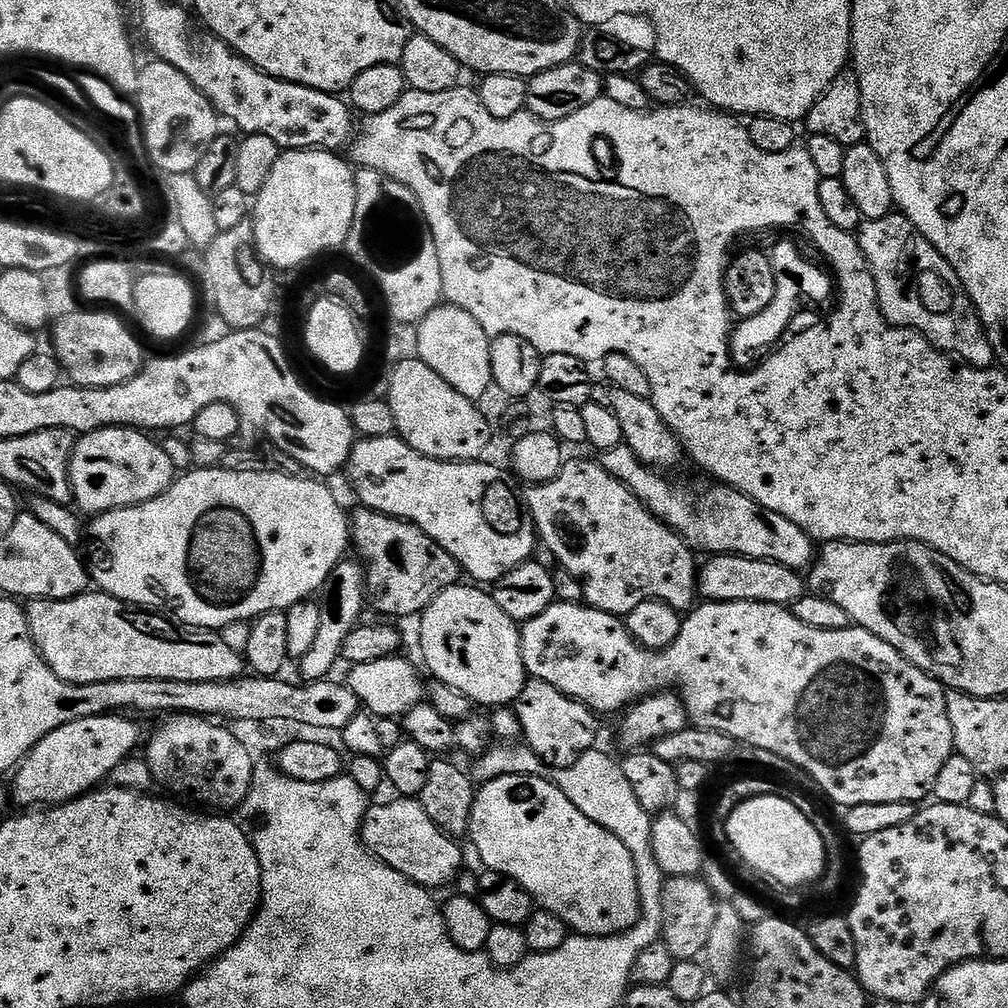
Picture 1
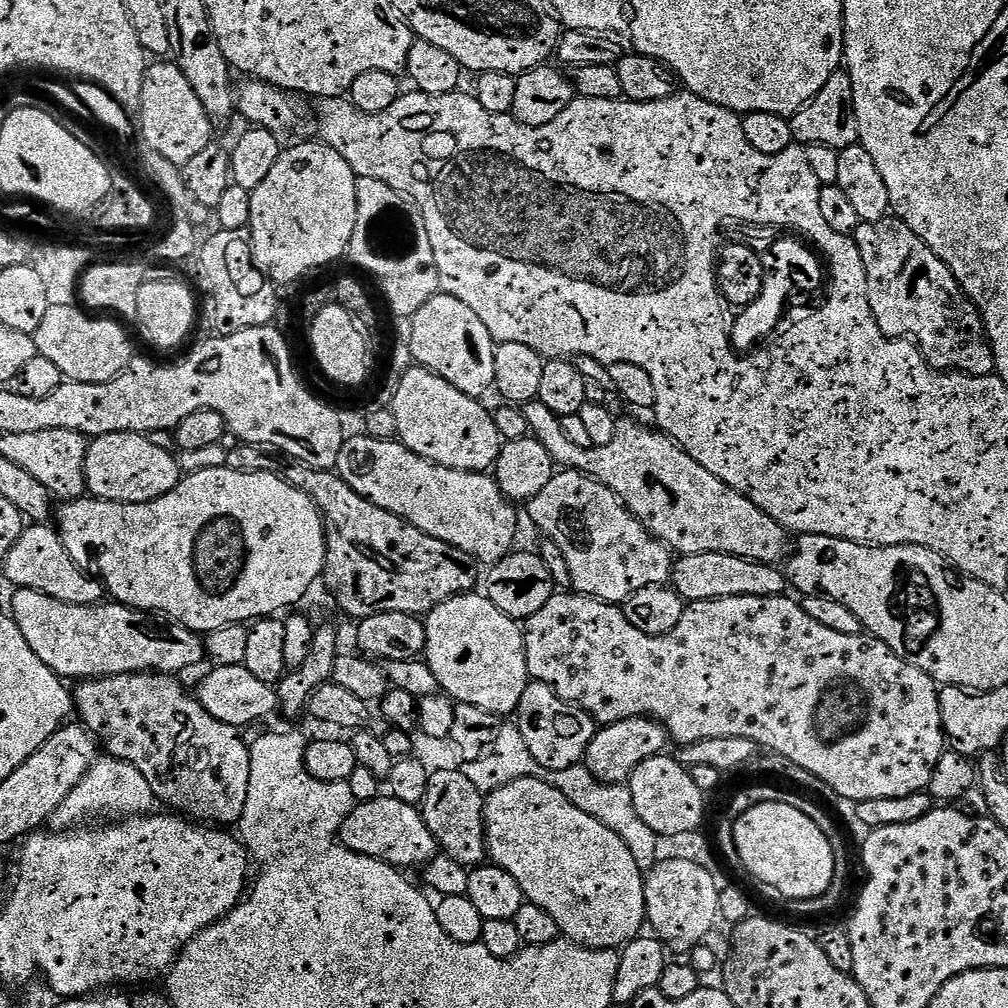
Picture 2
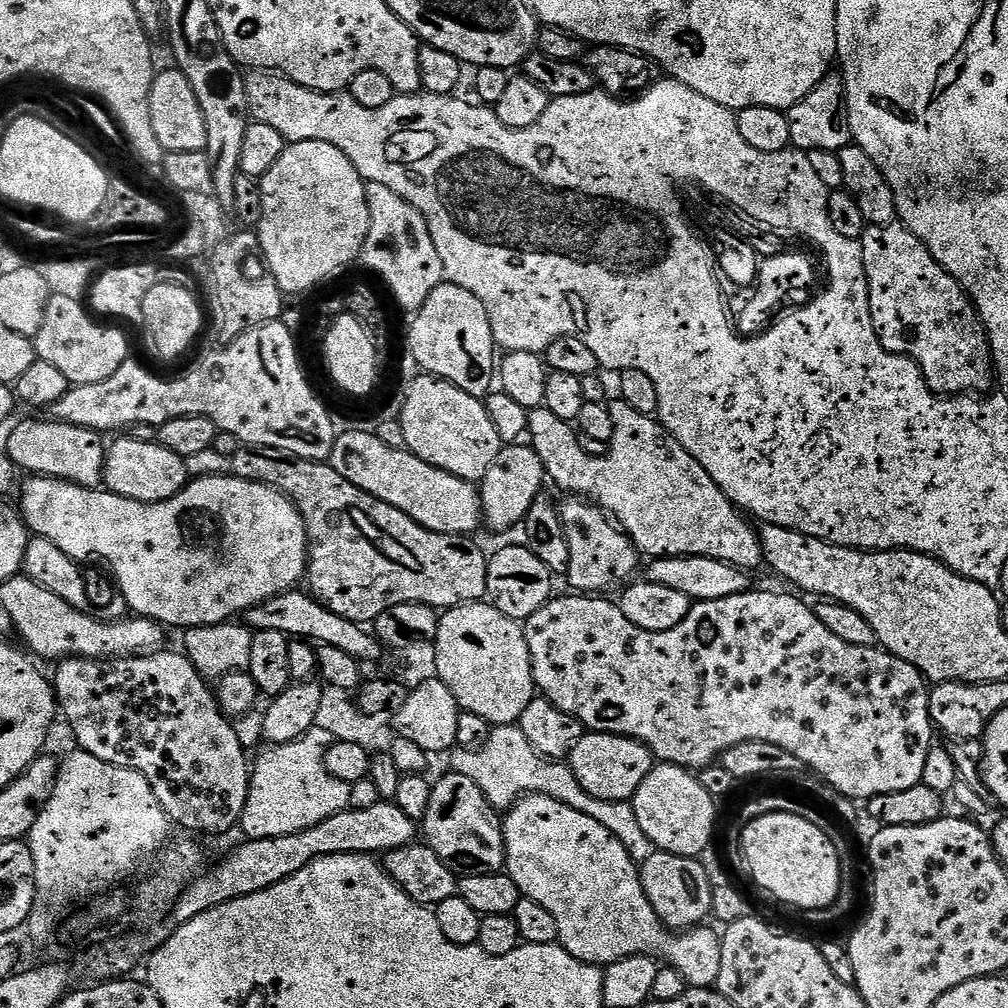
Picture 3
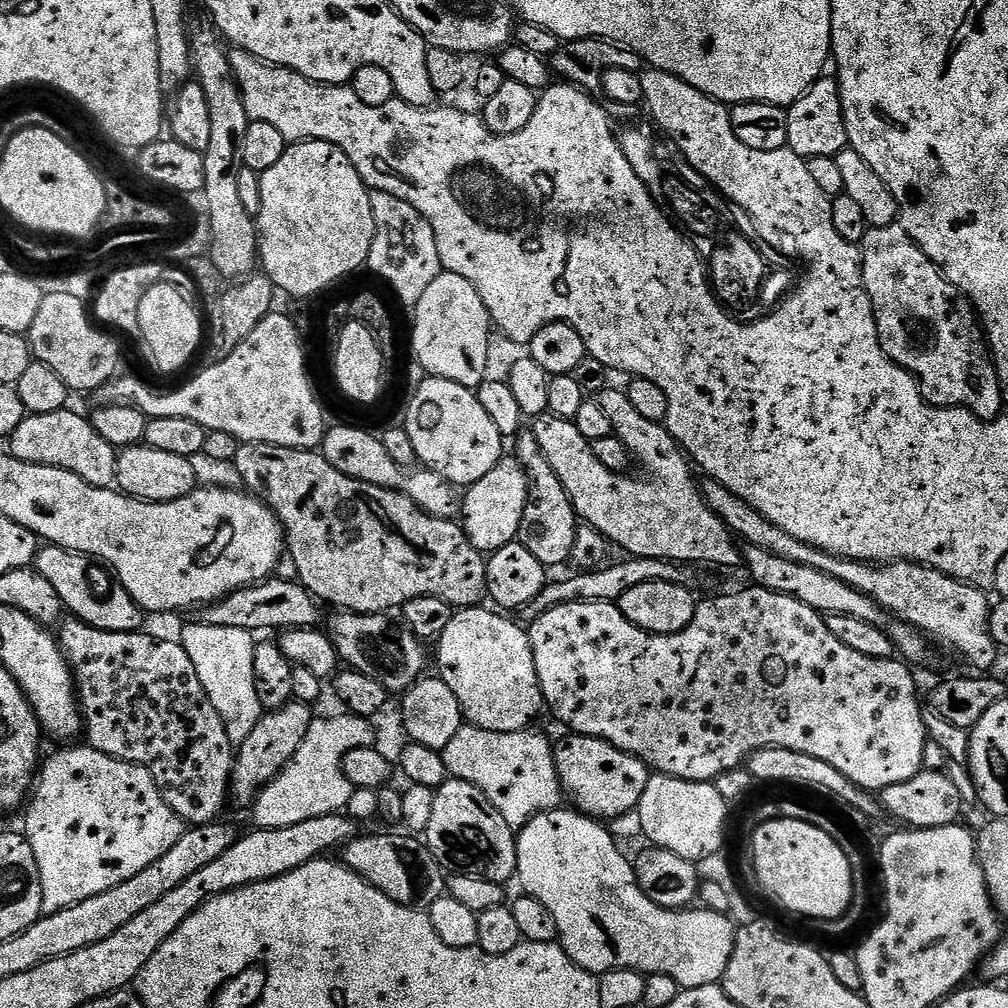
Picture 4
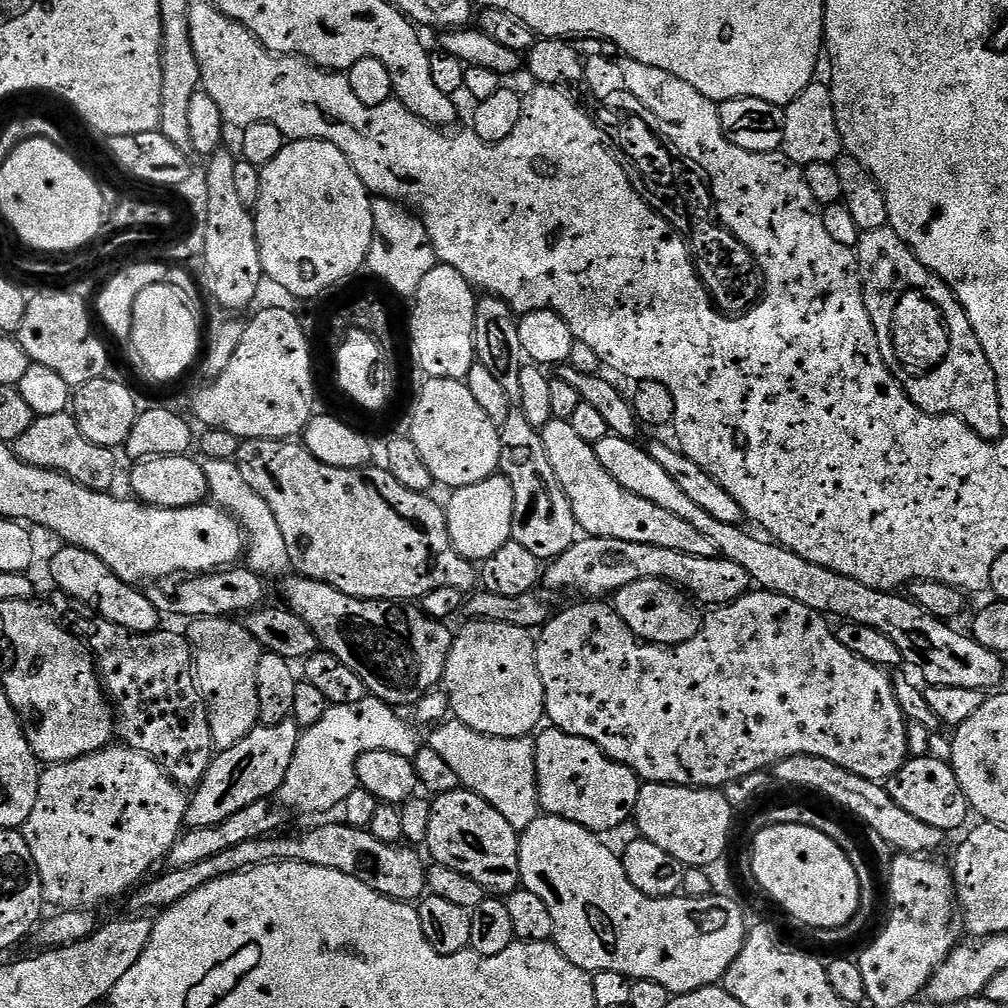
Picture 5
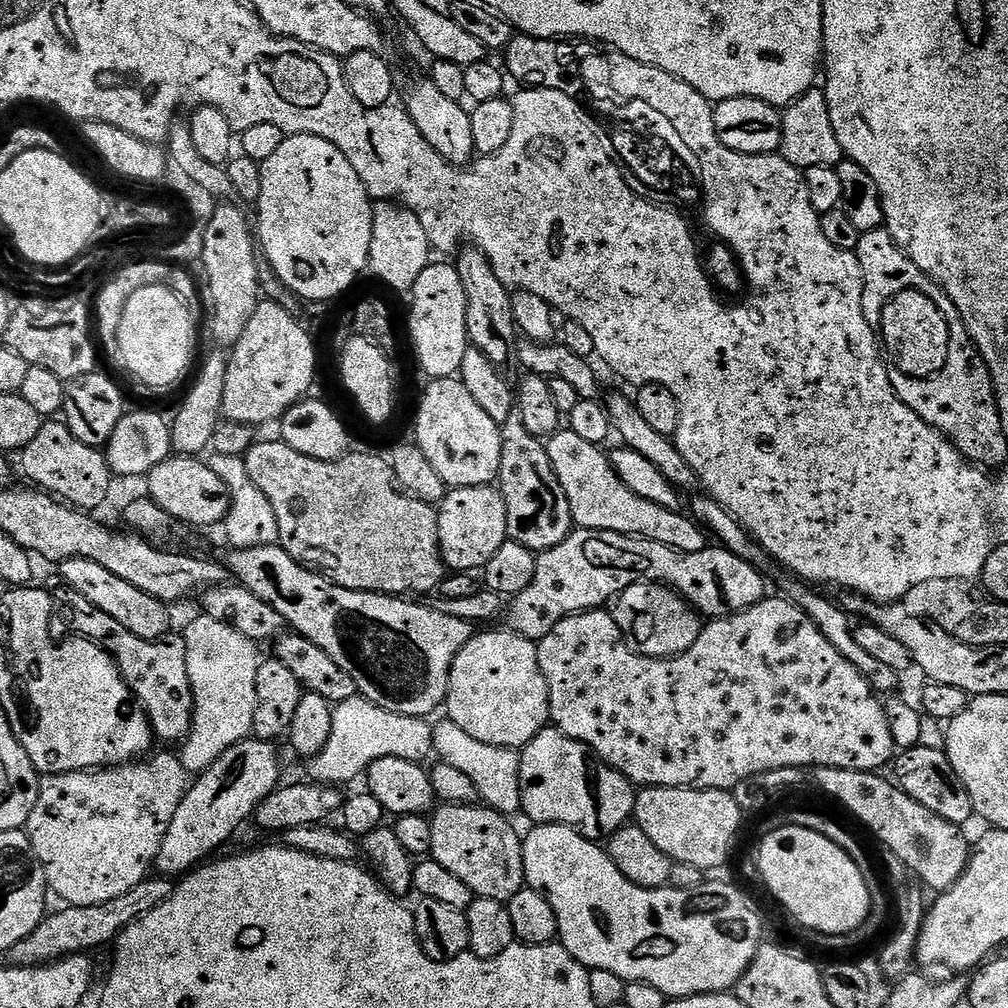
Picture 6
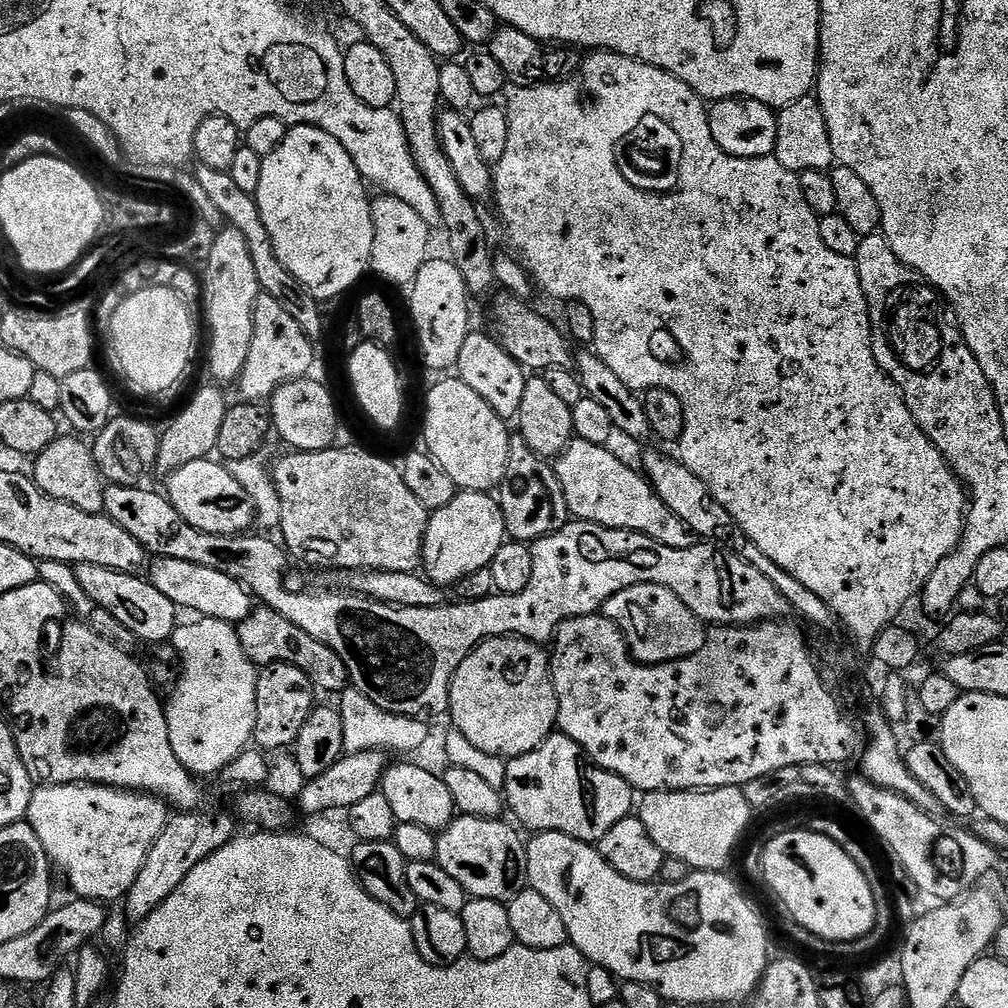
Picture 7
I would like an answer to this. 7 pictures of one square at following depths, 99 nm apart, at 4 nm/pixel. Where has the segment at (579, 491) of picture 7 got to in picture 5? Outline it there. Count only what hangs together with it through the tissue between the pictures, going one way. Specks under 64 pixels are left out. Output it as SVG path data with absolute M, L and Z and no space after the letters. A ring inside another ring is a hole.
M554 418L543 428L540 437L550 457L550 467L572 503L574 518L581 533L598 538L614 538L618 542L638 542L642 546L662 546L662 550L678 550L678 554L698 558L717 555L714 542L694 530L690 522L682 522L682 518L670 514L670 510L662 510L662 506L654 506L654 502L646 502L646 498L622 490L622 486L603 469L602 462L598 462L592 445L578 438L571 422Z

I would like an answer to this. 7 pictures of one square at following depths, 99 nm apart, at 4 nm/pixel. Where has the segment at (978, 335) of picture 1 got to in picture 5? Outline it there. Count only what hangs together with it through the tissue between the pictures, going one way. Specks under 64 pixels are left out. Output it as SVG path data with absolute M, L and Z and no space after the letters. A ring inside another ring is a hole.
M891 226L870 230L869 232L861 232L860 241L857 242L854 251L860 270L860 286L864 290L866 310L870 314L870 322L876 331L880 348L894 348L894 346L888 346L888 342L894 342L892 340L894 338L892 336L892 328L888 330L888 320L890 320L890 310L892 310L896 300L906 300L908 296L916 296L918 300L922 300L924 296L928 296L930 300L934 300L942 308L942 312L948 318L948 328L952 330L952 336L948 336L948 338L952 338L952 340L950 340L950 344L946 342L946 352L942 354L942 358L938 362L930 364L928 370L918 372L916 376L900 374L898 379L896 379L904 388L906 395L913 400L917 408L921 408L924 412L929 412L931 416L956 416L966 426L970 426L970 430L974 430L974 434L978 434L983 440L1001 439L1005 435L1006 430L1002 426L1002 406L998 398L996 375L990 366L990 358L986 358L986 350L982 350L982 342L978 342L978 338L970 326L970 318L966 314L966 310L956 301L956 296L953 292L931 270L926 266L922 266L922 262L912 252L912 249L909 248L908 243Z

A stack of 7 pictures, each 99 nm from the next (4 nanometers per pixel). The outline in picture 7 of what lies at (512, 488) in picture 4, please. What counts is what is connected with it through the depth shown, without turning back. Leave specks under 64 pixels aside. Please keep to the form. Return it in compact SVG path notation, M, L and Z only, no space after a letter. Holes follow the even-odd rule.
M457 491L450 506L431 513L424 535L422 572L427 579L441 586L455 586L466 574L482 570L492 563L494 554L506 542L504 519L499 499L487 492Z

